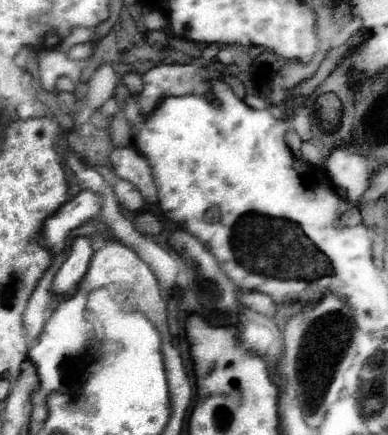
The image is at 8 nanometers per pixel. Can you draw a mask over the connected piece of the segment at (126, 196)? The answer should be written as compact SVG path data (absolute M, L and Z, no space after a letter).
M118 179L116 183L114 183L114 193L116 193L116 197L118 197L118 203L124 207L124 209L128 209L128 211L138 211L138 209L142 209L142 205L144 205L144 201L142 201L142 195L140 195L140 191L134 187L132 183L128 183L128 181L122 181L122 179Z

